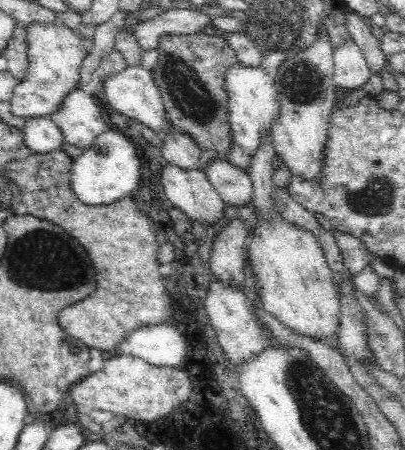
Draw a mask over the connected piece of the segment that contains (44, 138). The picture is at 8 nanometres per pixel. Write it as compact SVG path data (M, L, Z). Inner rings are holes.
M48 116L26 118L22 130L23 141L34 153L45 154L61 149L63 140L62 131L49 119Z

